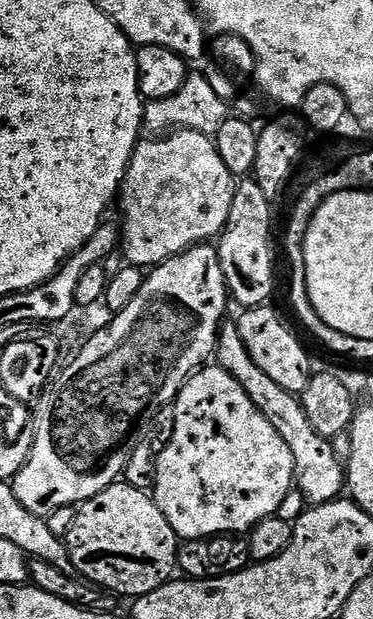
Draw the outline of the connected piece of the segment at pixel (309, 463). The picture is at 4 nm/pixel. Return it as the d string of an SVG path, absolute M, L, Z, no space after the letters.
M226 322L218 329L216 364L232 374L232 378L236 378L240 386L244 386L256 410L260 410L260 414L264 414L264 418L268 418L268 422L276 426L276 434L280 434L280 438L288 442L288 450L292 450L294 455L296 488L297 491L302 491L303 498L307 500L305 503L313 506L339 499L347 487L344 461L333 452L331 441L327 437L316 434L312 422L308 422L308 414L304 414L301 399L295 393L284 390L284 386L276 386L276 382L272 382L272 378L268 378L268 374L264 374L264 370L256 366L252 354L248 354L248 346L244 346L244 338L240 338L237 323Z

